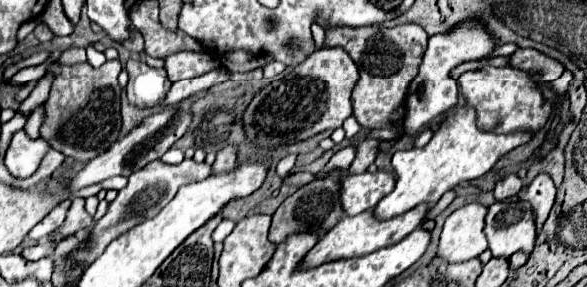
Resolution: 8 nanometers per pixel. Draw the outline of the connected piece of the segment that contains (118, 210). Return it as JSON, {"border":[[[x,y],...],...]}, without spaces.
{"border":[[[154,160],[152,164],[148,164],[148,168],[142,168],[140,172],[134,172],[130,178],[128,178],[128,186],[122,188],[116,196],[116,200],[110,204],[108,208],[108,214],[96,222],[96,226],[92,228],[90,232],[90,238],[86,244],[82,244],[82,248],[78,248],[72,258],[70,258],[70,264],[76,264],[76,262],[82,262],[84,268],[88,268],[88,264],[92,264],[92,260],[96,256],[100,256],[100,252],[104,252],[104,248],[116,238],[120,236],[120,232],[128,232],[128,228],[134,228],[136,224],[140,224],[140,220],[148,220],[152,216],[156,216],[178,192],[180,186],[184,184],[190,184],[190,182],[196,182],[196,180],[204,180],[204,176],[208,176],[210,172],[210,166],[206,162],[202,164],[196,164],[194,160],[184,160],[182,164],[176,164],[176,166],[170,166],[170,164],[164,164],[160,160]]]}

